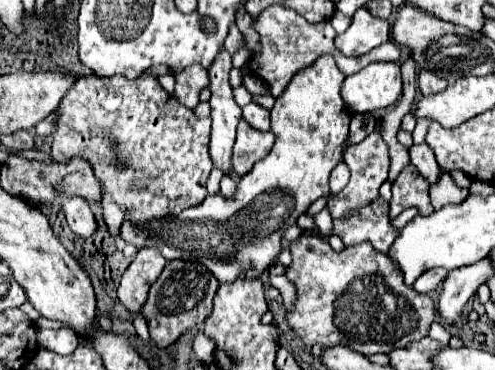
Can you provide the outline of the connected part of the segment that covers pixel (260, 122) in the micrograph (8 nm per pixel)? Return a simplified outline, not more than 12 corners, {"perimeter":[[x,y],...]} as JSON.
{"perimeter":[[257,103],[243,107],[243,119],[269,131],[269,111]]}

